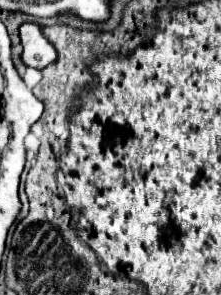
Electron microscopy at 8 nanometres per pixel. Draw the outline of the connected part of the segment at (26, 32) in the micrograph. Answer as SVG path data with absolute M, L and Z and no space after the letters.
M25 23L21 27L21 45L23 53L21 59L27 67L33 69L45 69L51 61L55 61L55 49L53 45L43 37L41 27L33 23Z

